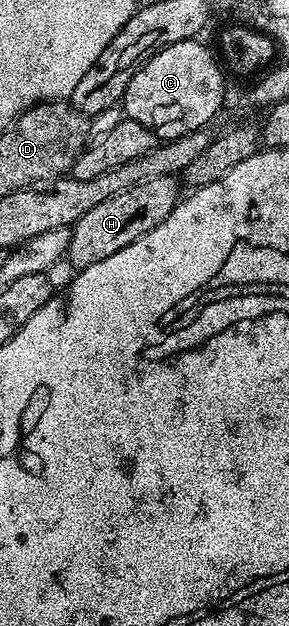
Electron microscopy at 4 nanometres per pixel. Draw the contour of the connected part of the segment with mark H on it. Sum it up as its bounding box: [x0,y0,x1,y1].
[65,176,180,270]

